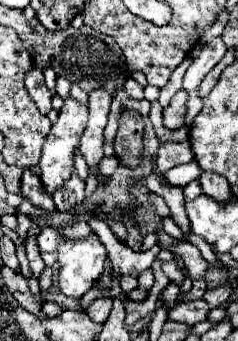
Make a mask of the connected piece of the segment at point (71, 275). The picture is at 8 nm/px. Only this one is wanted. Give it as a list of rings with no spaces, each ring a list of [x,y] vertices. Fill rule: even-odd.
[[[44,227],[37,236],[37,244],[46,266],[51,267],[55,260],[59,262],[59,288],[65,296],[73,298],[83,296],[103,274],[103,262],[107,250],[97,236],[89,236],[85,240],[69,240],[69,238],[59,238],[59,234],[53,228]]]

